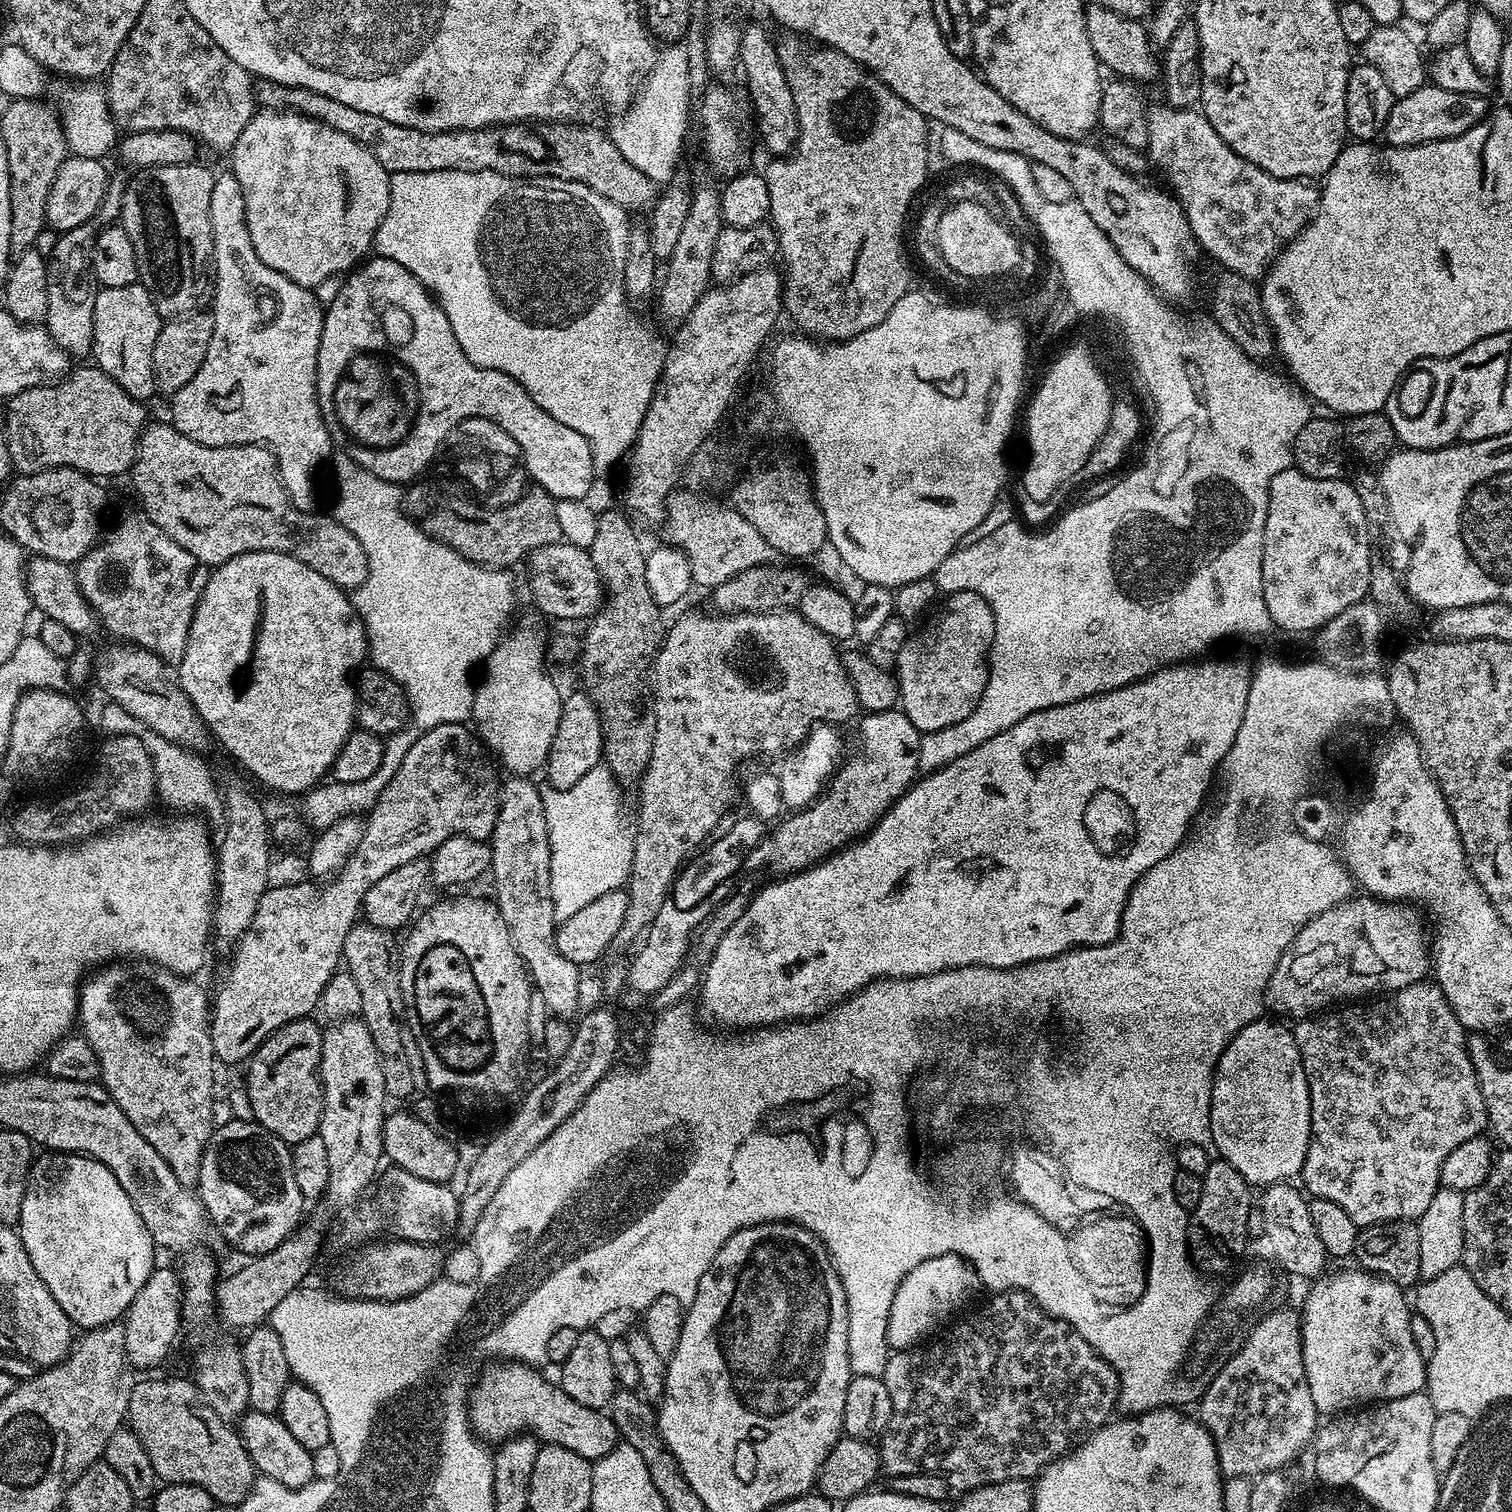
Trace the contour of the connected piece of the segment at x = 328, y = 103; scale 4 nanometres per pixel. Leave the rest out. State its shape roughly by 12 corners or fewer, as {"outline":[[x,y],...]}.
{"outline":[[257,79],[393,172],[493,172],[590,186],[635,214],[658,184],[588,122],[423,132]]}

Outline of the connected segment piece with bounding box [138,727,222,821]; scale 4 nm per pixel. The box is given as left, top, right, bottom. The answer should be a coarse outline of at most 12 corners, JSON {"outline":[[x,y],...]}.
{"outline":[[141,727],[159,799],[219,821],[222,796],[191,748]]}

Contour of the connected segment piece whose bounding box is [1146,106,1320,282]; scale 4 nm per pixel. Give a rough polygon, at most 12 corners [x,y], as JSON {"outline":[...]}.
{"outline":[[1153,107],[1146,155],[1197,245],[1253,282],[1311,222],[1315,183]]}

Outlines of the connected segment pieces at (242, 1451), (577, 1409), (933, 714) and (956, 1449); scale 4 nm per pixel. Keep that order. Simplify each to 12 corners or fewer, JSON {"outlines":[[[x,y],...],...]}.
{"outlines":[[[137,1379],[126,1424],[156,1479],[217,1505],[257,1479],[191,1379]],[[498,1362],[468,1393],[485,1442],[535,1436],[593,1462],[618,1443],[607,1411],[543,1371]],[[954,592],[904,641],[899,703],[913,726],[970,718],[988,672],[920,648],[992,650],[986,598]],[[1024,1292],[896,1350],[880,1476],[1031,1481],[1118,1374]]]}

